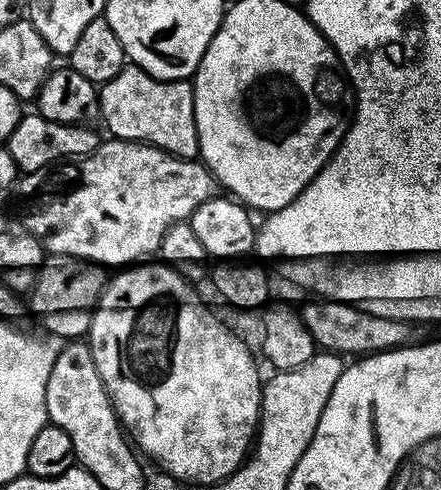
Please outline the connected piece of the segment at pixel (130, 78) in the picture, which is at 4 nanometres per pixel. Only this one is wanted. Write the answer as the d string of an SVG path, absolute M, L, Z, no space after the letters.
M125 66L109 82L99 88L99 116L107 123L112 137L121 140L138 140L140 144L152 144L174 156L194 160L199 156L199 139L195 125L195 90L187 80L158 80L143 68Z

